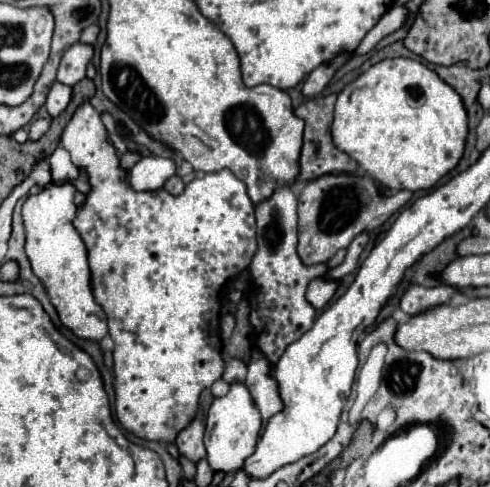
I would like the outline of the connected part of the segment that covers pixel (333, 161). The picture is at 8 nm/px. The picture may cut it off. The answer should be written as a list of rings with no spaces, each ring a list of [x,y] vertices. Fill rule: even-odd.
[[[327,95],[327,97],[307,99],[295,109],[295,115],[305,121],[303,147],[301,147],[301,155],[299,155],[299,177],[295,179],[295,183],[311,181],[311,179],[317,179],[319,175],[353,175],[359,171],[359,165],[347,153],[339,151],[331,141],[333,103],[335,103],[335,95]]]

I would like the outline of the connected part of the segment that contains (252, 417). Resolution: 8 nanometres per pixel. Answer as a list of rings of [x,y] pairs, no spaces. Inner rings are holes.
[[[231,383],[231,389],[225,397],[217,397],[207,413],[207,429],[205,429],[205,447],[207,447],[207,461],[213,471],[239,471],[243,461],[255,451],[255,443],[259,439],[263,419],[251,393],[247,391],[245,383]]]

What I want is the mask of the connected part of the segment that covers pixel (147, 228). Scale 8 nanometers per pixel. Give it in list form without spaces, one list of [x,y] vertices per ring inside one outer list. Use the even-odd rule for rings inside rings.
[[[87,101],[81,103],[77,107],[77,111],[73,113],[71,121],[67,123],[67,127],[63,129],[61,135],[61,145],[71,153],[71,161],[77,167],[83,167],[89,173],[89,183],[91,183],[91,193],[87,195],[85,205],[77,211],[75,217],[75,229],[79,231],[85,247],[87,247],[87,259],[89,259],[89,267],[91,267],[91,281],[93,281],[93,295],[97,299],[97,303],[103,307],[107,319],[109,319],[109,335],[115,341],[115,351],[113,351],[113,361],[115,361],[115,413],[119,423],[131,431],[133,435],[141,437],[141,439],[149,439],[149,441],[161,441],[161,443],[173,443],[177,433],[183,431],[191,419],[197,413],[197,401],[201,391],[207,387],[211,387],[225,369],[225,363],[221,359],[221,354],[225,350],[225,345],[220,336],[219,328],[219,291],[225,285],[227,279],[235,277],[239,271],[245,271],[257,251],[257,241],[255,241],[255,207],[247,195],[247,187],[243,181],[239,181],[231,171],[223,169],[217,173],[207,173],[205,177],[197,177],[193,179],[185,191],[181,195],[167,195],[165,189],[157,189],[157,191],[133,191],[127,183],[127,171],[121,169],[119,165],[119,155],[115,151],[115,147],[109,143],[107,139],[107,131],[101,123],[99,113],[95,111],[95,107]]]

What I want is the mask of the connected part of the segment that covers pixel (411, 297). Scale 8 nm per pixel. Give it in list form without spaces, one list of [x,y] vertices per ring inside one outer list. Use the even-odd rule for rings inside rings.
[[[411,285],[407,293],[401,299],[401,309],[407,315],[417,315],[425,309],[449,303],[451,297],[457,291],[451,285],[437,285],[437,287],[421,287],[421,285]]]

